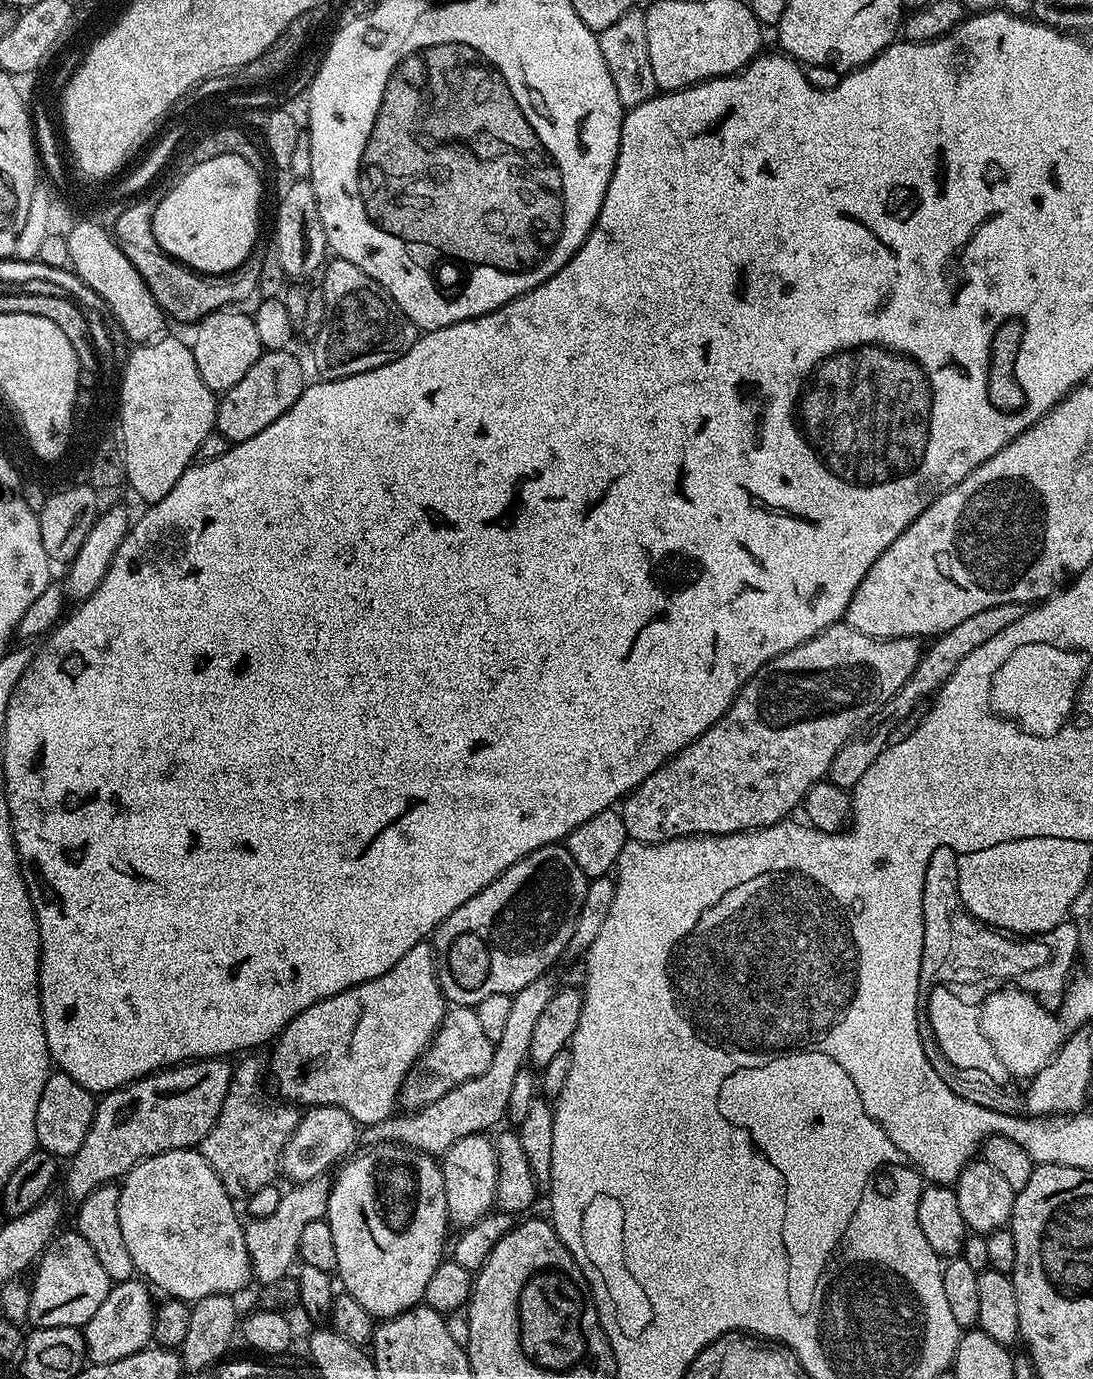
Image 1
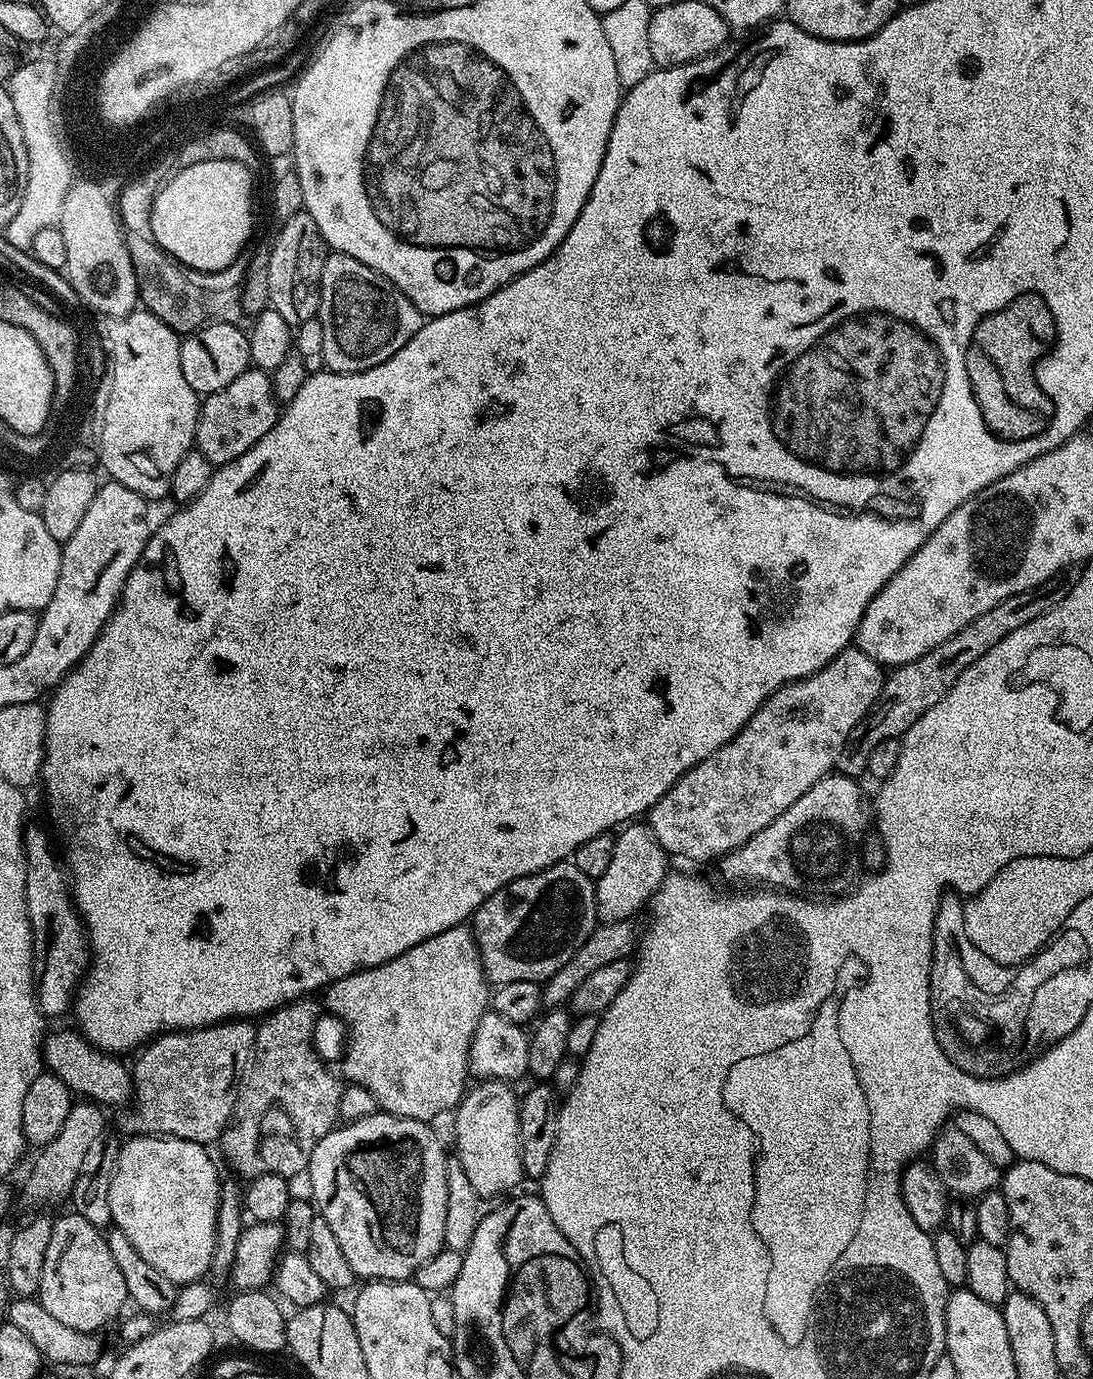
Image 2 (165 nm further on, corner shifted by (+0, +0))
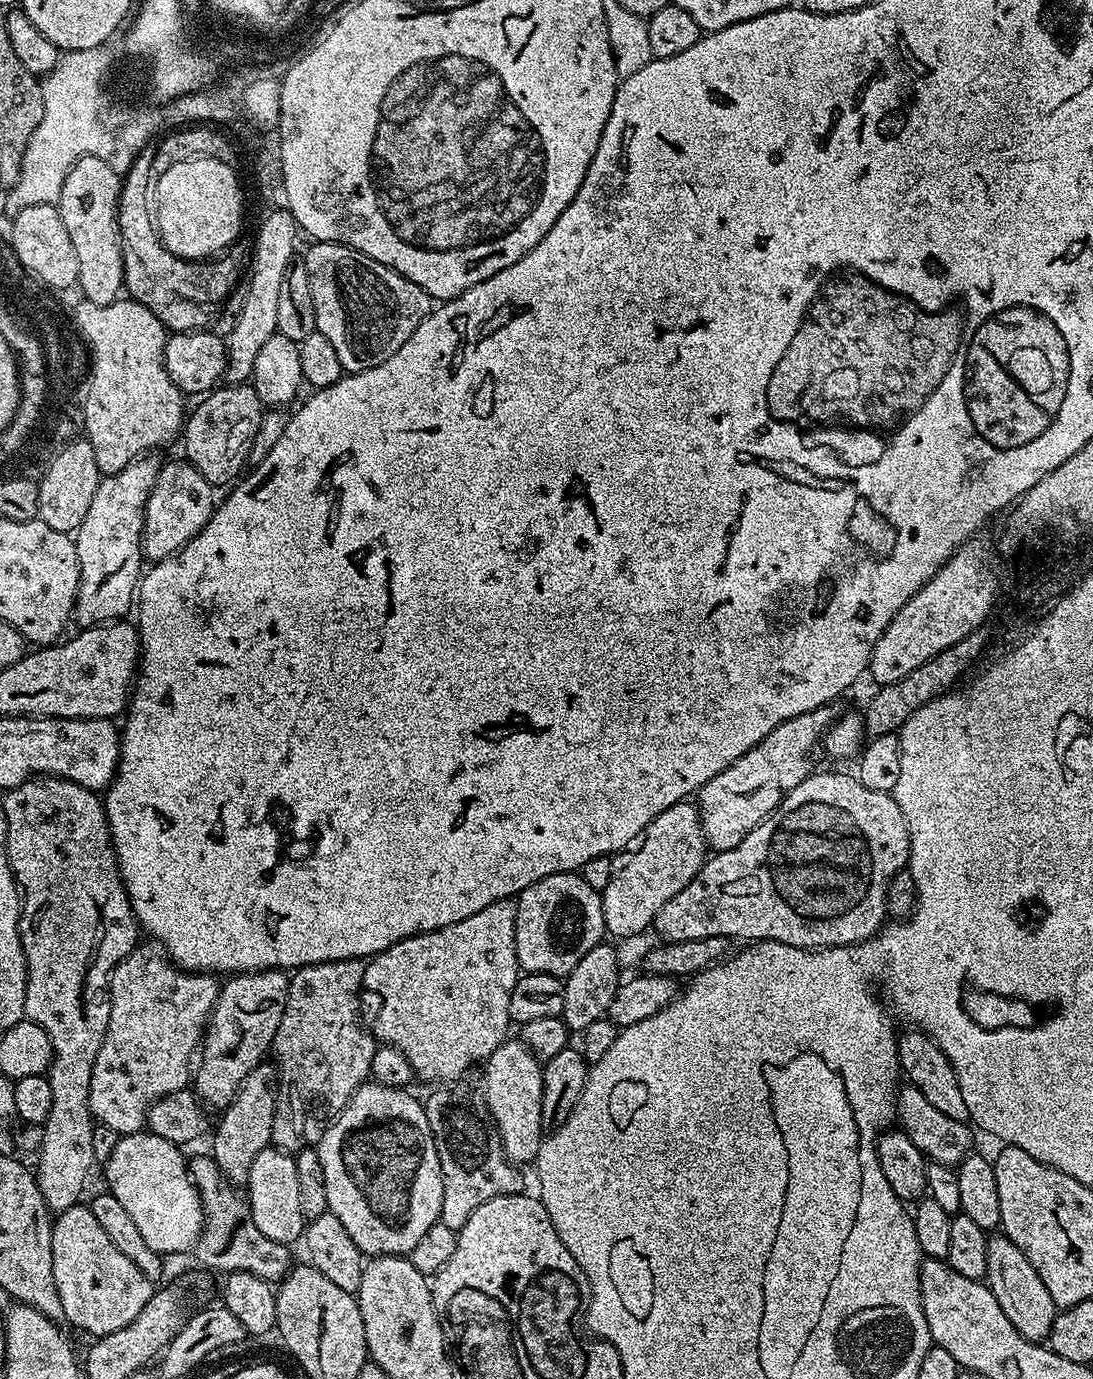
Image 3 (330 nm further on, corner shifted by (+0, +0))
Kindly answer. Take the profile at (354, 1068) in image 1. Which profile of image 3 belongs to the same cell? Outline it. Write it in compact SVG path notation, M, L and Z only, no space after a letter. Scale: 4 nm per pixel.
M511 899L499 900L462 922L420 932L399 940L364 965L364 988L380 999L374 1036L381 1045L406 1054L413 1073L432 1082L456 1082L471 1064L487 1061L498 1046L509 1039L510 990L514 990L522 969L516 957L514 926L516 906Z

